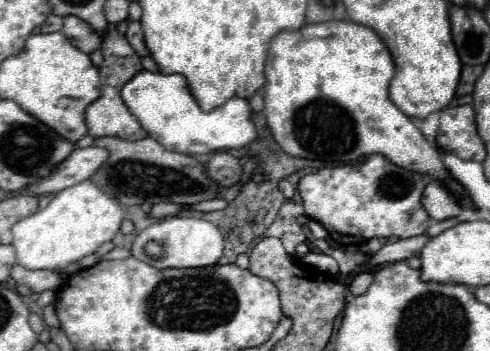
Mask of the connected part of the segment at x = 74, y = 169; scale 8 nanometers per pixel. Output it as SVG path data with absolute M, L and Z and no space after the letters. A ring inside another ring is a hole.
M89 146L89 148L75 148L73 154L57 166L55 172L51 172L49 178L41 180L39 184L29 186L35 194L55 194L61 192L73 184L79 184L81 180L87 180L101 168L101 164L109 158L107 148Z

